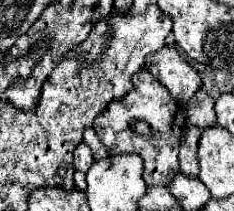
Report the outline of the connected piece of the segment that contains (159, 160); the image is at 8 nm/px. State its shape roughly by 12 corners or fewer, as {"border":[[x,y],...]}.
{"border":[[147,70],[93,122],[147,186],[179,172],[185,114]]}

